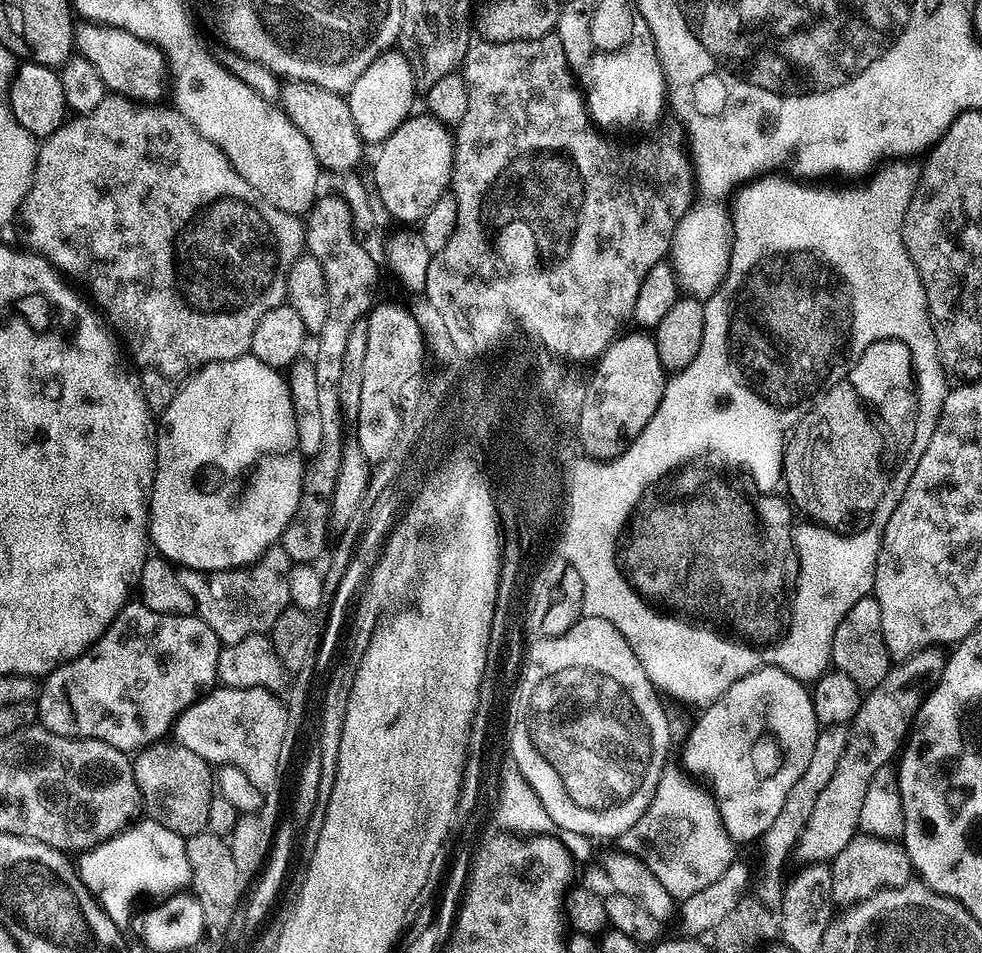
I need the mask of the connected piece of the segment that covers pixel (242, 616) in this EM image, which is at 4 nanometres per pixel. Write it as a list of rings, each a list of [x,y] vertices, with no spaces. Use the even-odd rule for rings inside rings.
[[[267,548],[253,564],[242,568],[227,568],[221,572],[199,572],[180,568],[178,582],[186,586],[196,603],[195,615],[214,630],[221,645],[240,642],[247,636],[269,633],[279,613],[289,607],[288,570],[290,561],[283,548]]]

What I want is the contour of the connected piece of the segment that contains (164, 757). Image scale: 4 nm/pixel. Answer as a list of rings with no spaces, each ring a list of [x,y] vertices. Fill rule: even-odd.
[[[157,742],[141,748],[132,760],[132,773],[140,791],[140,802],[147,819],[156,820],[162,827],[177,832],[179,836],[189,837],[205,831],[210,818],[210,802],[214,795],[214,768],[194,750],[186,750],[186,746],[175,742]]]

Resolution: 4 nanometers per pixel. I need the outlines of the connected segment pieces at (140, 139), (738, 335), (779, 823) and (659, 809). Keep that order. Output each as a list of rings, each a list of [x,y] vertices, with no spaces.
[[[108,94],[90,111],[65,119],[64,125],[54,134],[43,137],[39,145],[36,169],[32,172],[32,187],[20,206],[18,220],[24,223],[24,240],[28,243],[25,245],[87,293],[109,329],[126,349],[130,360],[132,355],[133,365],[140,364],[141,369],[153,368],[167,376],[180,378],[206,364],[233,360],[249,351],[250,338],[258,318],[266,310],[285,303],[288,271],[293,261],[305,251],[304,224],[297,217],[289,216],[263,200],[252,189],[250,182],[246,182],[246,178],[230,166],[226,154],[222,154],[214,142],[202,138],[202,134],[198,134],[198,130],[194,130],[194,126],[190,126],[190,122],[186,122],[184,115],[175,107],[160,106],[156,102],[141,102],[127,96]]]
[[[893,163],[887,167],[888,170],[882,171],[878,176],[873,175],[864,182],[869,184],[864,184],[861,188],[848,188],[845,192],[816,188],[820,186],[797,182],[780,174],[761,176],[743,185],[734,196],[736,209],[733,207],[730,212],[733,237],[728,273],[716,293],[704,304],[702,346],[698,346],[694,362],[680,369],[665,383],[662,402],[658,410],[654,410],[654,418],[646,422],[646,430],[642,430],[642,434],[634,438],[632,445],[622,455],[607,462],[584,459],[578,462],[578,467],[572,472],[576,478],[571,491],[573,516],[568,533],[561,537],[558,548],[566,554],[567,564],[578,570],[578,578],[582,578],[583,615],[606,618],[610,626],[617,628],[622,638],[630,642],[630,650],[634,650],[638,662],[642,662],[642,670],[646,670],[652,685],[665,697],[673,696],[684,704],[715,704],[719,696],[726,694],[726,690],[730,690],[730,686],[738,682],[738,678],[746,678],[746,674],[756,668],[781,668],[795,680],[819,680],[830,668],[834,630],[838,630],[838,622],[846,618],[850,606],[854,606],[858,598],[871,593],[872,575],[876,569],[880,539],[888,521],[887,515],[873,515],[873,520],[853,536],[843,536],[840,530],[833,530],[816,522],[799,524],[796,521],[797,513],[789,497],[785,495],[784,445],[786,437],[812,409],[817,397],[840,381],[852,369],[854,362],[862,358],[866,346],[870,346],[875,340],[900,340],[910,350],[918,393],[914,442],[908,455],[900,461],[892,479],[888,481],[888,492],[893,501],[902,498],[902,490],[906,490],[906,482],[910,482],[910,474],[914,474],[914,466],[918,466],[918,458],[922,458],[930,442],[930,434],[934,434],[934,426],[938,426],[942,406],[950,391],[950,380],[944,375],[944,367],[938,354],[934,330],[928,317],[924,287],[918,278],[916,267],[906,254],[900,233],[904,211],[918,175],[917,169],[912,169],[908,164],[911,163]]]
[[[843,724],[829,728],[821,727],[817,731],[814,754],[810,754],[810,763],[806,765],[806,771],[802,773],[802,778],[798,778],[798,782],[794,782],[794,786],[790,786],[790,794],[786,794],[786,800],[782,802],[778,816],[774,818],[769,829],[764,832],[762,837],[764,861],[760,864],[760,900],[762,903],[775,905],[778,900],[777,894],[783,893],[785,881],[780,880],[780,867],[793,853],[796,839],[804,829],[806,818],[810,816],[810,810],[814,808],[818,794],[822,794],[826,782],[830,782],[830,774],[834,774],[834,769],[838,766],[838,758],[842,758],[842,750],[846,750],[847,737],[848,730]]]
[[[666,766],[658,778],[658,786],[654,790],[654,798],[650,806],[646,806],[644,817],[630,830],[626,830],[618,837],[618,844],[623,851],[632,856],[638,856],[644,861],[644,865],[666,886],[673,900],[679,902],[690,898],[690,894],[698,894],[698,890],[706,890],[714,878],[712,872],[712,820],[713,824],[720,819],[720,812],[716,808],[715,799],[703,783],[695,784],[680,768]]]

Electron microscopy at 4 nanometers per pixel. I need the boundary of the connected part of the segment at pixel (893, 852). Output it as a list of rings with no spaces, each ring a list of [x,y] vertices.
[[[858,834],[850,846],[842,849],[830,862],[832,899],[837,905],[847,906],[873,896],[883,888],[900,888],[913,879],[914,869],[903,843],[878,836]]]

